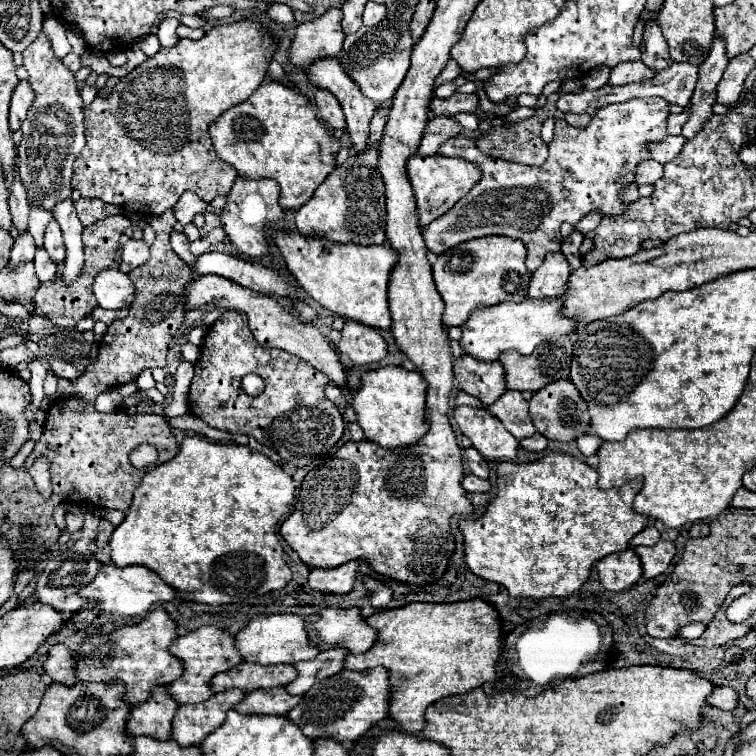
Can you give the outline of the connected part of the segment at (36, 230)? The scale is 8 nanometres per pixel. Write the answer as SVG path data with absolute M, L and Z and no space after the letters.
M42 206L30 208L30 224L28 224L28 232L34 236L36 248L42 246L42 242L44 242L44 228L46 228L46 224L48 224L52 218L54 218L54 216L52 216L50 212L46 212Z

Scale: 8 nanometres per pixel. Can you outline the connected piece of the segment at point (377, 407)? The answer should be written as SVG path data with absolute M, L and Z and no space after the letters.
M384 366L364 372L360 378L360 388L352 396L350 404L358 416L358 426L364 430L366 440L376 442L382 448L416 444L428 432L428 424L424 420L426 388L428 384L418 370L408 372L402 366Z

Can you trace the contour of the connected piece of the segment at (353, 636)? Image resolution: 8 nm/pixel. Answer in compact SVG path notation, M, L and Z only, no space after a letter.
M322 608L306 616L306 632L322 650L344 646L352 654L362 654L374 646L376 628L366 624L362 608Z

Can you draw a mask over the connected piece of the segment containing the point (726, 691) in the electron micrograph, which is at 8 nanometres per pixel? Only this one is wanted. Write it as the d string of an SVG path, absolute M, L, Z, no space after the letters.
M716 686L712 696L708 698L708 704L718 706L722 710L734 710L738 706L738 696L736 696L736 692L732 692L732 688Z

